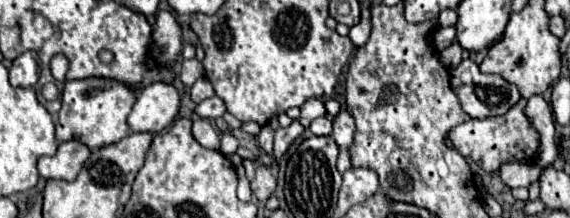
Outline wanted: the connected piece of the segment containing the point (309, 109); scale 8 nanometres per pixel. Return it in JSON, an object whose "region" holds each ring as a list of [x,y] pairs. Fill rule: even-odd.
{"region":[[[314,99],[314,101],[306,101],[306,105],[302,105],[302,113],[300,113],[300,119],[298,119],[298,121],[302,123],[304,129],[308,129],[310,123],[312,123],[316,117],[322,117],[322,115],[326,115],[324,103],[318,101],[318,99]]]}

